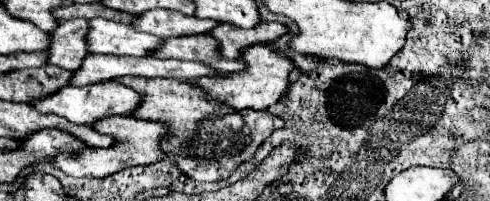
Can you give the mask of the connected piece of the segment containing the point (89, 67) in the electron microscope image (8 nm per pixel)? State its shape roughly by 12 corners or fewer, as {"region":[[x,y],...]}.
{"region":[[88,54],[70,84],[118,76],[194,80],[220,74],[200,62]]}

